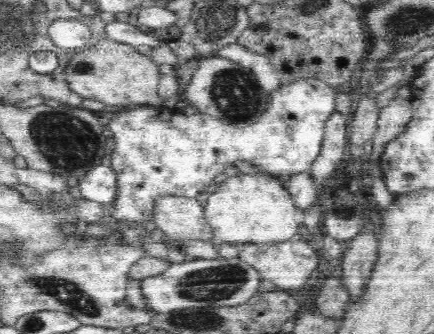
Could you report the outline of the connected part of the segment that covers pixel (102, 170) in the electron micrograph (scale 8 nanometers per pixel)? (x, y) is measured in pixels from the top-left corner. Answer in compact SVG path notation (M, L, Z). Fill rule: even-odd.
M106 162L92 167L78 180L78 187L85 199L109 206L116 198L118 183L116 171Z

